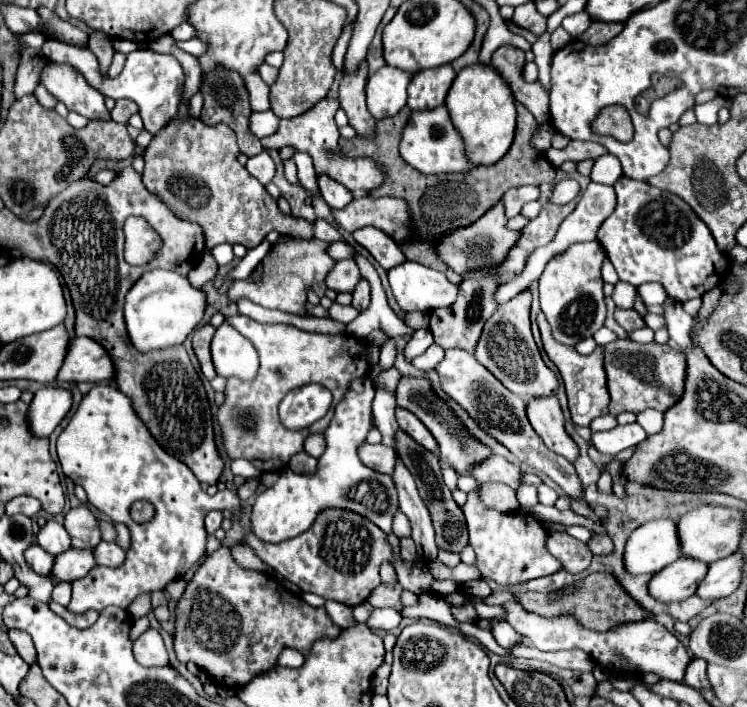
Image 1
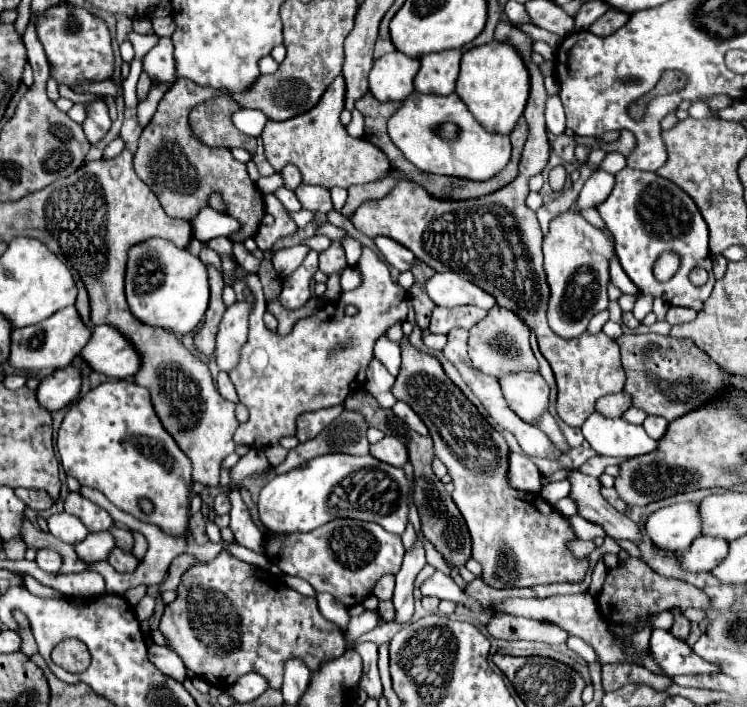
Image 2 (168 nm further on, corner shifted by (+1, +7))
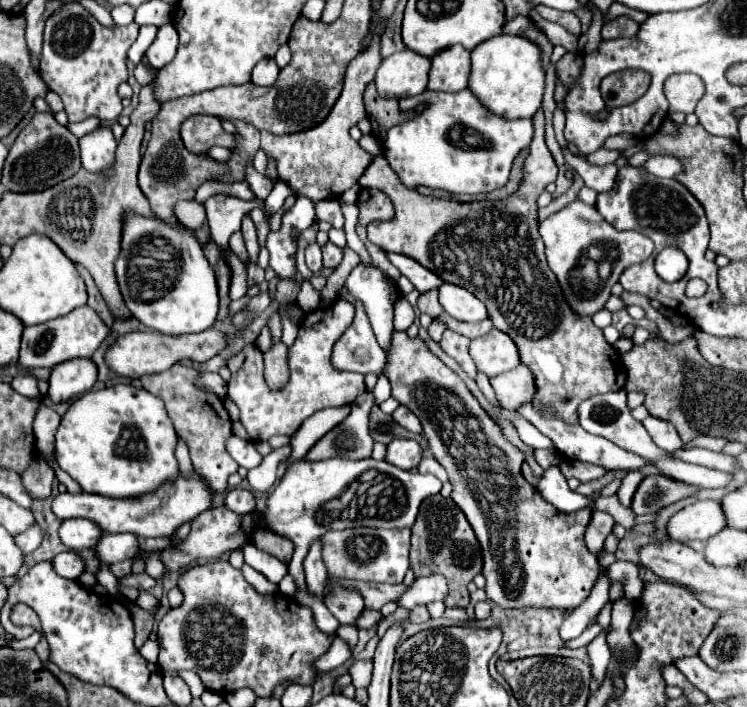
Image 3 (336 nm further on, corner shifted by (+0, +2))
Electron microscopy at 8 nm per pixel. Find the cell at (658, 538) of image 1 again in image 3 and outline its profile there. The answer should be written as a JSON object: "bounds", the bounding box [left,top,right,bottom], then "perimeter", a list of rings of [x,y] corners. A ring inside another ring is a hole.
{"bounds":[668,500,726,542],"perimeter":[[[702,500],[682,508],[670,518],[668,536],[678,542],[688,542],[688,540],[706,542],[722,528],[726,528],[726,518],[720,502]]]}

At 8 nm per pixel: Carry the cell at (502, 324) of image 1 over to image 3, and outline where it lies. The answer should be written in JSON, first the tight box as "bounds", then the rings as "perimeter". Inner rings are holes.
{"bounds":[470,330,520,378],"perimeter":[[[490,330],[486,336],[480,336],[470,342],[470,356],[480,372],[488,378],[512,370],[520,364],[516,344],[508,334],[500,330]]]}

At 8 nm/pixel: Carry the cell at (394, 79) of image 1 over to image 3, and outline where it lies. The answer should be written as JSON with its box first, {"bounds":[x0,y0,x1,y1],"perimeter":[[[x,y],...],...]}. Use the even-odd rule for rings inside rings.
{"bounds":[376,50,430,98],"perimeter":[[[412,50],[396,52],[384,58],[376,72],[376,88],[384,98],[416,96],[426,90],[430,58]]]}

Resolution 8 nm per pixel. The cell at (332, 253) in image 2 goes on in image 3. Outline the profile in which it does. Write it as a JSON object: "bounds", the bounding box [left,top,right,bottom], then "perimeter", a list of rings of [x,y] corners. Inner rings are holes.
{"bounds":[322,242,342,268],"perimeter":[[[326,242],[322,246],[322,256],[324,256],[324,266],[336,268],[342,262],[342,248],[334,246],[332,242]]]}

